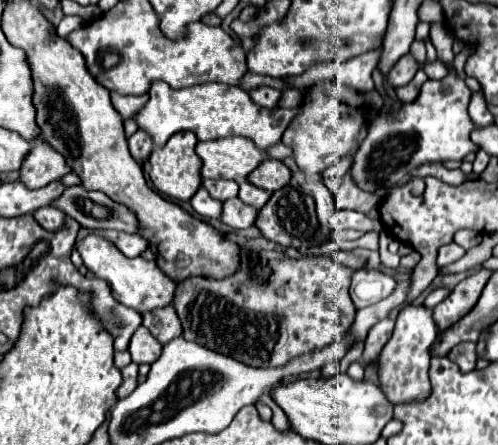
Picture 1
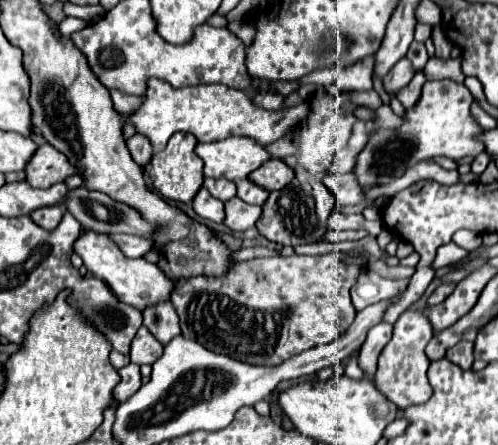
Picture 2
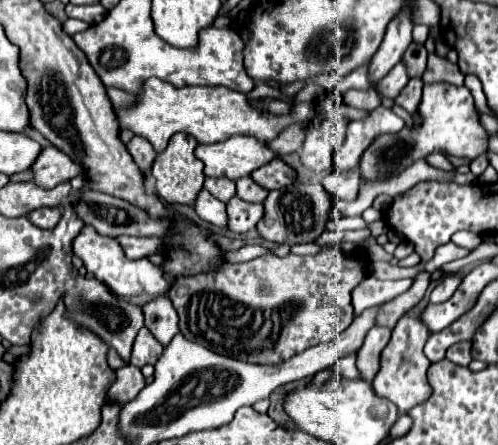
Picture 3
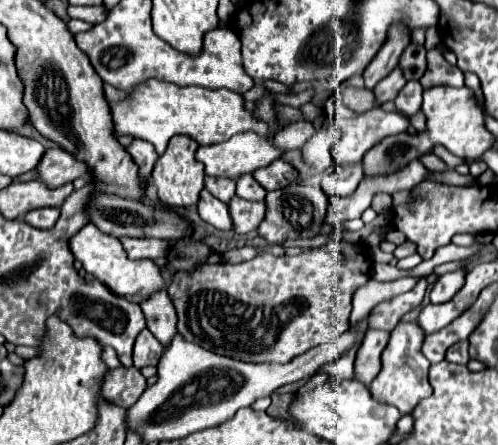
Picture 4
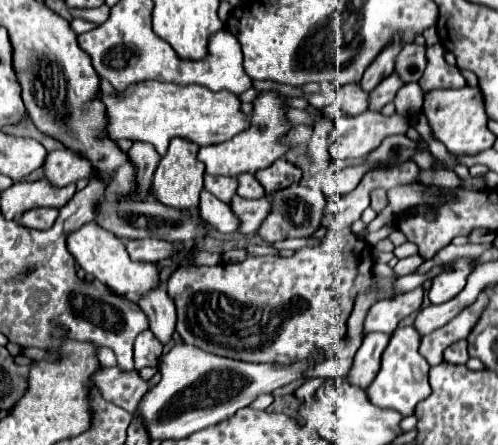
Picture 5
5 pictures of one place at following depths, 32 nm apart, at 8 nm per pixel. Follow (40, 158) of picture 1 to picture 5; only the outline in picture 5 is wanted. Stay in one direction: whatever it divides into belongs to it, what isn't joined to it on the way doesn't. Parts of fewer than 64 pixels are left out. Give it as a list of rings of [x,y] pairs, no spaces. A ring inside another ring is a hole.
[[[52,150],[48,152],[44,164],[44,178],[52,184],[52,186],[66,186],[72,184],[80,178],[88,178],[92,176],[92,164],[88,164],[88,160],[76,156],[74,152],[68,150]]]

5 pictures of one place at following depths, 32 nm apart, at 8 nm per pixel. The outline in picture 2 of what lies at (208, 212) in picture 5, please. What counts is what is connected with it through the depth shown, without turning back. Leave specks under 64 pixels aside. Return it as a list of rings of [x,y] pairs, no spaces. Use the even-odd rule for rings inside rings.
[[[200,188],[196,198],[192,200],[192,208],[198,216],[208,218],[212,222],[222,222],[224,218],[224,204],[216,198],[210,196],[210,192],[206,192],[206,188]]]

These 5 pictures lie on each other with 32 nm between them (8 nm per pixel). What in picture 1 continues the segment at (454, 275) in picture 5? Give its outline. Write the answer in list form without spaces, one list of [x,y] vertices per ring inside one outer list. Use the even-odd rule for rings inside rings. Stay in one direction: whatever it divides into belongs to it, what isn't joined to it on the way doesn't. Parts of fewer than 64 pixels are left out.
[[[436,288],[436,290],[432,290],[432,292],[426,296],[424,306],[432,310],[432,308],[434,308],[434,306],[438,306],[438,304],[440,304],[444,298],[448,298],[448,294],[450,294],[450,292],[448,292],[446,288]]]

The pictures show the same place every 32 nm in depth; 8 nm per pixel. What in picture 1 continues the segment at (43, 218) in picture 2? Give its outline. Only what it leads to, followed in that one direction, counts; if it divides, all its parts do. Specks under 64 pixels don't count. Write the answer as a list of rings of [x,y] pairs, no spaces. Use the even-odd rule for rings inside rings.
[[[44,206],[44,208],[36,210],[36,212],[34,212],[34,218],[36,218],[36,222],[38,222],[42,228],[52,230],[52,232],[60,230],[60,228],[64,226],[64,222],[66,222],[64,212],[60,212],[58,208],[52,208],[52,206]]]

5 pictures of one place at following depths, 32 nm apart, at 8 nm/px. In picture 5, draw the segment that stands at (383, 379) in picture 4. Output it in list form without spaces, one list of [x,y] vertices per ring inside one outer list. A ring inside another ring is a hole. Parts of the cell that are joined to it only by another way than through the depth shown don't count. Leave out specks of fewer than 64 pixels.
[[[398,326],[396,332],[390,336],[390,342],[382,354],[382,368],[366,390],[374,404],[390,406],[390,408],[398,410],[402,416],[410,416],[410,414],[414,414],[416,404],[430,396],[430,392],[432,392],[432,388],[428,384],[430,364],[418,352],[420,340],[422,340],[422,336],[414,326]]]

